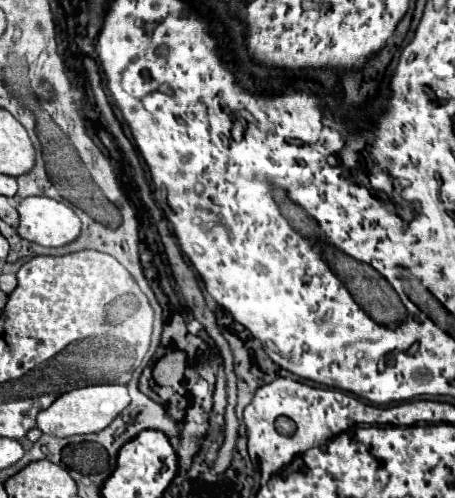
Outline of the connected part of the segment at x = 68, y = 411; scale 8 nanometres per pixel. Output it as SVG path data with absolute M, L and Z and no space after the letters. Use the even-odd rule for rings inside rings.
M90 385L72 389L60 395L46 411L38 413L38 429L52 437L70 437L78 433L98 433L106 429L116 415L120 415L130 403L126 385Z

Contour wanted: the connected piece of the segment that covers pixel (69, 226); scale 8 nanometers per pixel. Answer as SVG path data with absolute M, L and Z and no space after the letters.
M26 197L18 203L18 235L44 247L62 247L80 233L78 215L64 203L50 197Z

